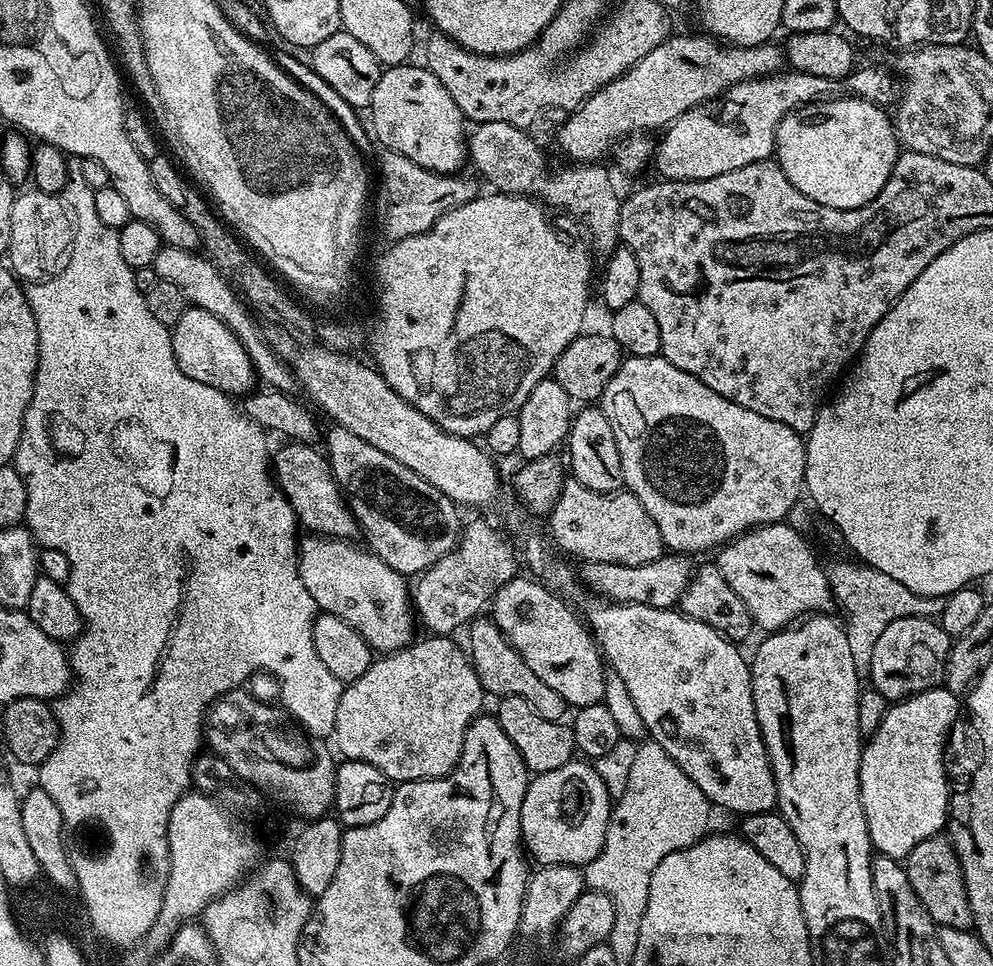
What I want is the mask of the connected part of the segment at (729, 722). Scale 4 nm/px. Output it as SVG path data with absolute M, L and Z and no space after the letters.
M592 598L582 611L583 619L586 621L592 636L594 637L607 667L618 677L630 690L630 698L634 698L634 707L642 717L644 731L657 744L686 770L686 778L691 778L694 786L706 794L709 805L725 808L728 812L740 812L741 817L759 812L771 812L776 808L776 779L772 773L772 767L768 761L768 748L764 745L764 739L758 726L758 718L754 710L754 698L752 697L752 669L746 656L739 652L737 645L724 637L717 628L706 626L706 622L698 622L694 618L684 615L679 610L671 608L651 608L641 604L618 604L609 602L603 598Z

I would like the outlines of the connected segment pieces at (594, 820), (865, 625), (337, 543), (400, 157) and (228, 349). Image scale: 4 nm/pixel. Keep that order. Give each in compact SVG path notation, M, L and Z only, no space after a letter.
M574 758L566 766L558 766L558 770L535 773L528 781L520 815L520 839L527 855L540 866L589 864L602 850L613 807L613 797L602 778L583 759Z
M836 560L832 565L827 565L826 571L838 612L840 608L846 642L850 642L850 655L854 658L858 674L864 678L870 670L870 654L874 654L874 646L882 630L886 630L890 622L898 622L898 618L939 617L944 609L945 597L914 594L914 590L902 586L902 582L890 578L890 574L882 574L882 570L874 570L868 564L852 560Z
M315 534L305 537L298 544L300 577L320 612L329 612L334 618L342 618L342 622L350 622L350 626L366 638L373 653L397 652L413 643L418 620L405 577L386 566L375 552L355 548L355 543Z
M387 150L380 156L380 189L374 192L374 212L380 228L395 242L402 238L410 238L414 234L422 234L442 218L450 210L470 202L478 195L478 188L465 174L445 174L426 170L426 166L418 166L418 162L410 162L406 154L398 154Z
M190 306L182 318L178 318L171 333L174 358L194 382L206 382L206 386L214 386L214 390L222 390L233 398L253 391L256 371L252 368L250 354L246 354L242 342L238 342L236 335L221 320L214 318L214 314Z

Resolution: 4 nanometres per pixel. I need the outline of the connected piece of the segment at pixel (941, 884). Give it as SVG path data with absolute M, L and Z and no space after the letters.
M947 835L931 836L926 838L926 842L918 842L918 846L910 850L906 867L914 894L918 894L922 906L926 906L930 918L936 925L942 928L971 929L973 927L964 871L956 848Z

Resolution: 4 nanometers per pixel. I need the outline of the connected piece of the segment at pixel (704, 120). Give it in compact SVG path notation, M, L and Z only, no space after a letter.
M857 67L843 80L827 80L809 72L784 70L774 76L738 82L714 100L686 110L668 125L654 148L654 168L665 180L705 180L754 162L769 159L776 151L776 131L786 114L821 98L845 92L871 104L892 106L898 100L898 80L884 68Z

